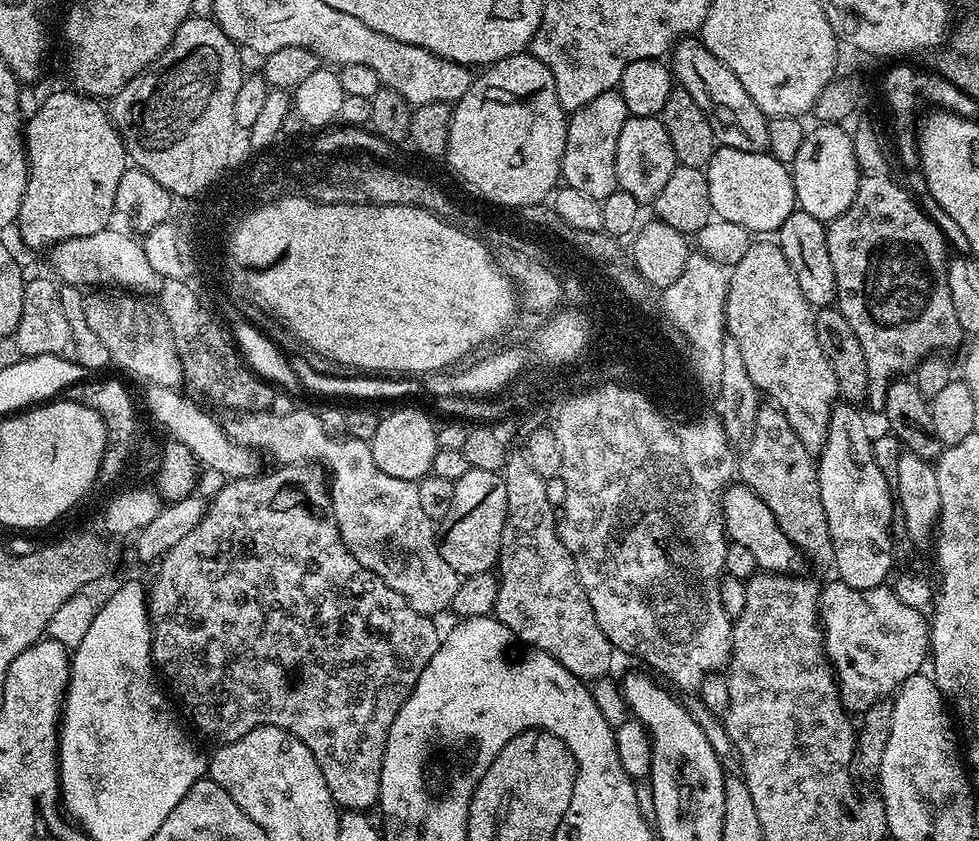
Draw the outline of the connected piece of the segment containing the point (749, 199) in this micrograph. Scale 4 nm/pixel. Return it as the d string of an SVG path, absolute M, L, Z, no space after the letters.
M720 146L710 158L706 171L713 213L726 222L738 222L738 226L742 226L749 234L775 233L782 222L786 222L786 218L797 211L796 191L789 165L778 162L768 152L743 152L737 148Z

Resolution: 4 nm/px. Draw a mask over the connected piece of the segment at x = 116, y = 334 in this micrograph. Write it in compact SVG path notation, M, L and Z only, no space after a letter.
M96 290L84 297L84 309L86 310L86 323L94 334L98 334L108 351L108 359L113 365L117 364L120 368L125 368L128 372L133 372L136 376L141 376L149 385L160 384L163 387L175 389L176 383L182 380L182 365L177 358L174 338L170 330L164 313L160 311L159 303L150 301L148 298L141 298L136 294L112 294L116 296L107 296L107 291Z

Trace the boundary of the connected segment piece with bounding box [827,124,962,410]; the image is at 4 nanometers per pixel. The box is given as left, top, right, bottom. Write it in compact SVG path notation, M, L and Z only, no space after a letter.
M860 124L854 131L851 133L852 145L854 146L854 154L856 155L856 161L858 162L858 170L860 171L860 177L858 178L858 190L856 191L856 197L854 198L854 202L848 207L843 214L841 214L838 219L831 221L827 225L828 230L828 245L830 246L830 262L834 262L834 278L836 279L836 304L838 305L838 309L845 316L846 320L850 324L851 330L854 330L854 334L857 335L858 342L862 344L863 353L866 354L866 363L867 369L869 371L869 390L868 397L866 399L867 406L869 405L872 408L876 408L876 410L883 409L884 403L886 402L886 394L888 393L888 389L892 387L894 381L901 375L900 372L900 364L908 364L911 365L913 362L919 362L921 360L925 360L927 356L933 355L937 350L944 350L940 348L956 348L960 344L960 339L962 339L962 333L960 330L960 323L958 322L958 314L954 314L954 298L950 294L950 282L948 281L948 262L950 259L950 249L948 247L948 241L945 240L944 236L940 232L940 228L936 225L935 219L931 215L927 216L926 213L923 212L922 209L919 208L918 205L912 201L912 196L907 192L906 189L903 188L902 185L899 184L898 181L892 177L892 168L888 165L888 160L884 157L884 148L880 145L880 136L875 132L874 129L871 128L868 124Z

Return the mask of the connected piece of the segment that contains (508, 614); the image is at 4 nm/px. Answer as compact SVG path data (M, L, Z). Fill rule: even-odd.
M514 455L503 468L502 475L506 486L506 502L508 513L502 530L500 558L498 561L498 579L500 585L496 591L496 619L513 632L521 645L531 646L550 654L570 674L578 679L591 682L607 677L612 668L614 649L602 626L598 626L598 618L590 606L590 598L586 598L586 590L576 573L574 558L570 550L560 540L558 512L552 509L552 496L548 493L549 481L543 480L534 470L534 466L523 456Z

